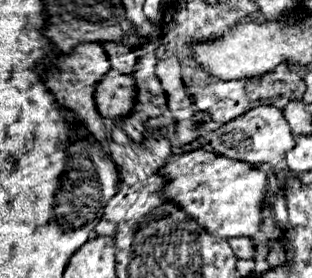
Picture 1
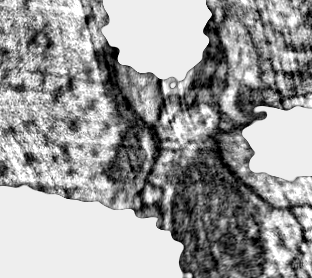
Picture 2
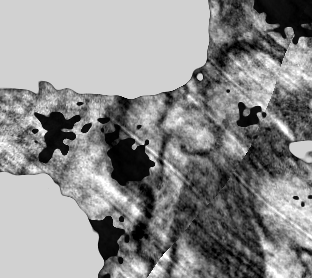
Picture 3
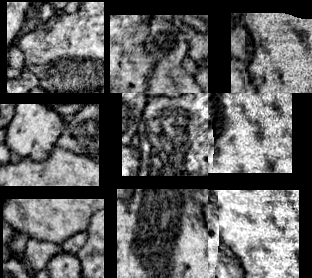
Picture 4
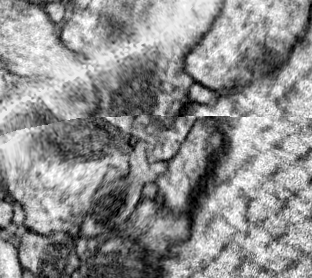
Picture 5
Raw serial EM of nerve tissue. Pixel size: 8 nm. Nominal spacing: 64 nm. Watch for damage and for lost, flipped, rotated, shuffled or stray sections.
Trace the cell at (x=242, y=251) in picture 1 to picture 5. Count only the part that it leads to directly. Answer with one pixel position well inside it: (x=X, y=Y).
(x=54, y=12)

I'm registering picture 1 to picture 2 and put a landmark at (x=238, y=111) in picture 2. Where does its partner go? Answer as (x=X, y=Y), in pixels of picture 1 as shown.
(x=190, y=137)

